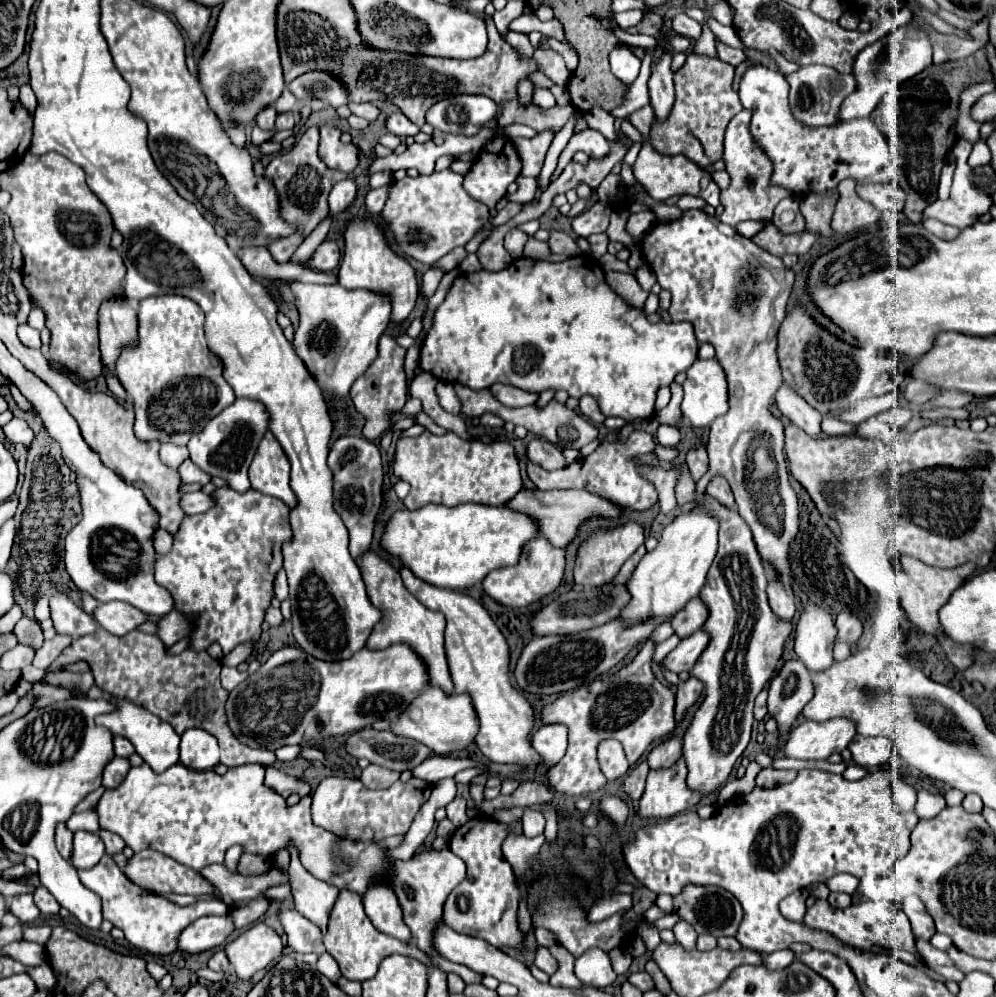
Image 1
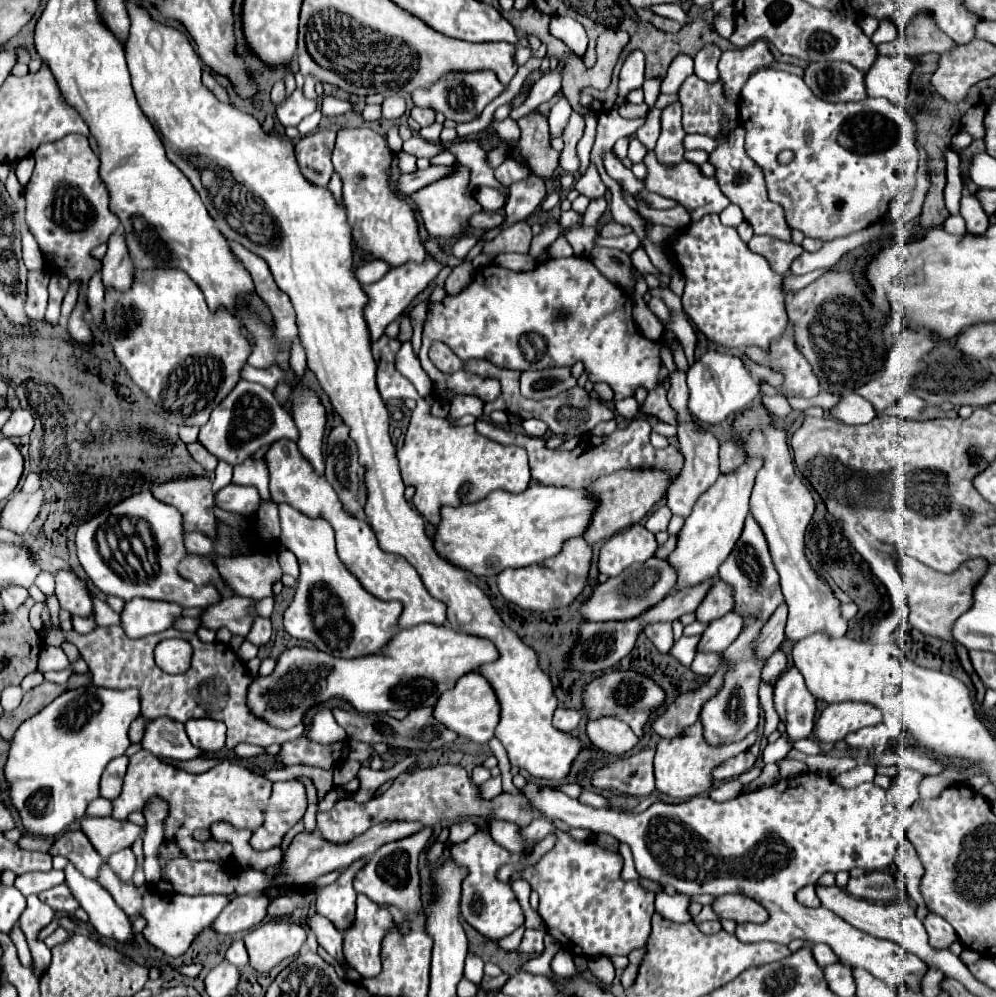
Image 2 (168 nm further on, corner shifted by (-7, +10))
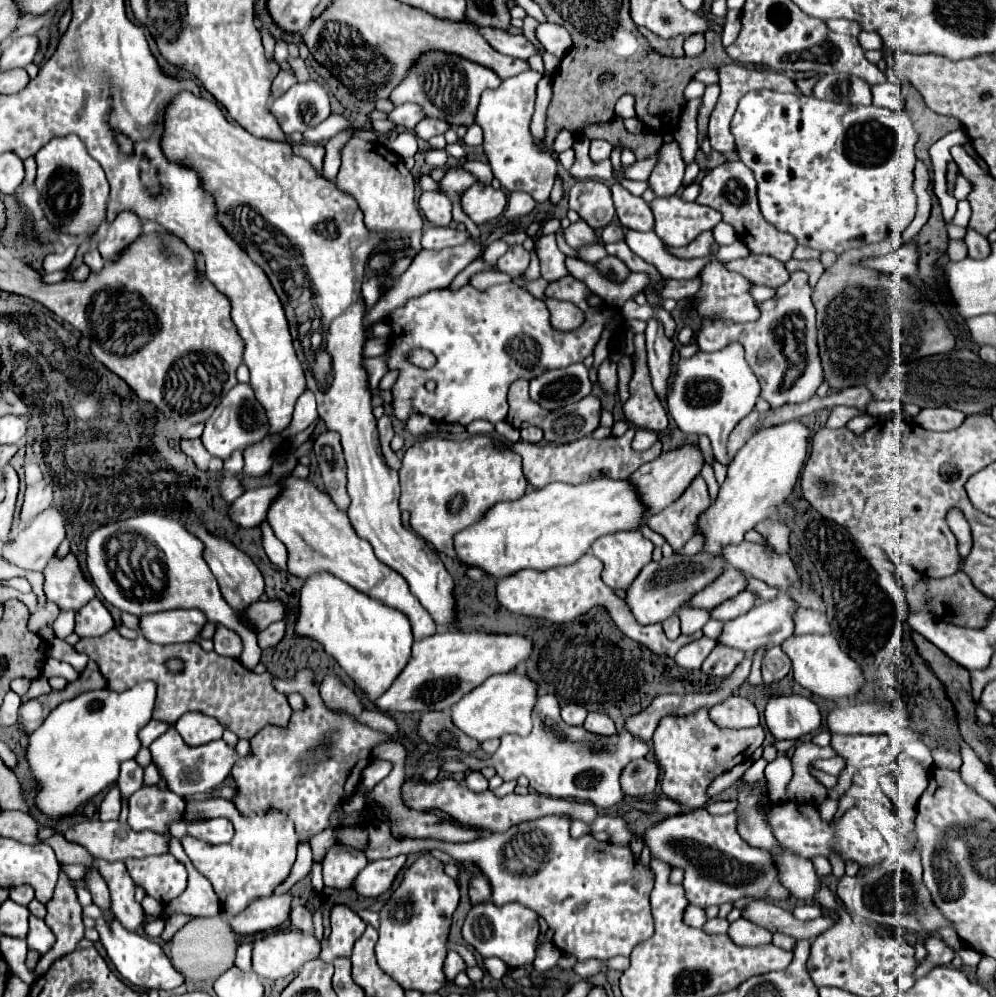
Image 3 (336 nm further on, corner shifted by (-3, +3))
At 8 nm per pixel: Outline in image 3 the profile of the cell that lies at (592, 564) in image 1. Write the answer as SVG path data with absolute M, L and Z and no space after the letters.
M639 530L615 532L595 540L591 554L603 564L603 582L613 590L627 590L645 564L651 562L653 542L643 538Z

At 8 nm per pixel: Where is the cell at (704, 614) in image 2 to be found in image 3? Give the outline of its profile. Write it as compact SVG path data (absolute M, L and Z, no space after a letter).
M745 590L745 592L741 592L739 596L735 596L735 598L731 598L731 600L723 602L723 604L719 604L719 608L713 608L713 612L711 612L711 618L715 618L715 620L721 620L721 622L735 620L737 616L743 616L743 614L747 614L747 612L749 612L749 610L755 606L755 602L757 602L757 596L755 596L755 592L749 592L749 590Z

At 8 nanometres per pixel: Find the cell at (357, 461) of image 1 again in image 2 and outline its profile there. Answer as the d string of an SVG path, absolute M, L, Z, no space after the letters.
M345 423L337 425L331 435L329 435L329 441L327 441L327 469L325 469L325 479L331 483L331 487L335 489L335 493L339 495L341 503L343 503L343 509L359 519L359 521L365 521L365 503L367 503L367 487L365 487L365 465L359 463L359 449L355 445L355 441L349 437L349 427Z

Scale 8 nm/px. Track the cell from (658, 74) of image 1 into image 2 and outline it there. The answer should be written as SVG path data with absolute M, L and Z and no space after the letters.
M675 101L661 113L661 135L655 145L655 155L663 165L675 165L683 161L683 137L685 131L681 127L681 103Z

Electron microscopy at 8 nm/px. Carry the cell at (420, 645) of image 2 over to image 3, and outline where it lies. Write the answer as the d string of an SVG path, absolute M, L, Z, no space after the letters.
M437 632L425 640L413 642L413 656L395 684L373 702L379 710L423 714L431 710L449 710L465 694L475 690L493 674L505 674L523 664L533 652L533 640L523 634L487 634L487 632Z

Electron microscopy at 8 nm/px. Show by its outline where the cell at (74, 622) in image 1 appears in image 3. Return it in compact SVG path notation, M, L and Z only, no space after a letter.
M75 554L63 558L51 558L43 570L43 592L49 602L55 602L61 610L79 610L87 600L95 598L93 584L83 576Z

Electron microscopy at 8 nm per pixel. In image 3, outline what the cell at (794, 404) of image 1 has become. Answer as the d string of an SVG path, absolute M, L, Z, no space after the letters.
M795 272L791 274L789 282L775 292L773 298L757 304L761 312L759 320L747 324L735 324L731 320L717 318L703 320L695 336L695 342L703 352L715 352L729 342L741 342L745 348L747 362L751 364L761 384L761 398L767 400L771 408L803 402L811 398L811 394L815 394L823 380L823 366L817 346L815 306L811 302L811 292L813 290L807 282L807 274Z

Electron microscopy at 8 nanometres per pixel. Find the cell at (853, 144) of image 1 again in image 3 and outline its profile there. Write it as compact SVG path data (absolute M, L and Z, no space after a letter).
M751 92L741 98L731 122L737 152L753 170L759 186L761 214L781 232L793 234L803 246L843 254L851 248L879 242L891 232L903 234L915 216L913 168L917 132L905 112L897 114L879 106L851 106L825 102L813 96L781 92Z

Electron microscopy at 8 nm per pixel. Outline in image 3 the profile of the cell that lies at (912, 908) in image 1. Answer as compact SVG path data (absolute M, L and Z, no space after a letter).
M937 936L927 938L925 948L927 948L927 960L925 960L925 964L915 972L917 978L921 978L925 972L929 972L929 970L935 968L935 966L947 966L947 964L951 964L953 958L955 958L955 952L953 952L941 938L937 938Z

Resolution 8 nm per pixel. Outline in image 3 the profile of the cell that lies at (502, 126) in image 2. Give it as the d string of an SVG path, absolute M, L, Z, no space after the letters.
M473 124L473 126L467 130L463 142L465 142L467 146L479 146L479 144L483 142L483 132L481 132L481 128L479 128L477 124Z

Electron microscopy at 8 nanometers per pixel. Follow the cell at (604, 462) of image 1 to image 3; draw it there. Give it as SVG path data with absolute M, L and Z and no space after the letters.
M629 428L629 432L625 432L621 438L609 436L609 438L581 438L577 442L571 444L529 444L519 440L513 450L517 454L521 454L523 458L523 472L527 476L527 480L535 486L535 488L543 488L551 482L565 482L565 484L581 484L589 478L599 478L599 476L609 476L609 478L629 478L641 464L655 460L661 454L661 442L657 440L649 450L645 452L635 452L631 448L631 440L633 440L633 428Z

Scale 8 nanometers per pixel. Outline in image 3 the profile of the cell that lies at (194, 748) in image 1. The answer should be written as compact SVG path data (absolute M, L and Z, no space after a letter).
M201 712L183 714L177 720L175 728L183 736L183 740L191 746L201 746L201 744L207 744L211 740L219 740L223 736L223 730L225 730L219 720L205 716Z

